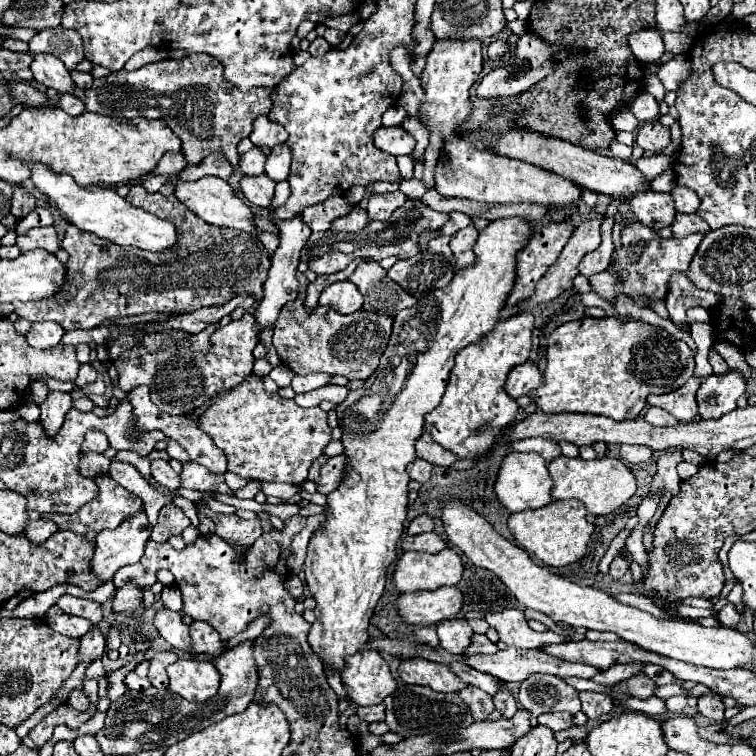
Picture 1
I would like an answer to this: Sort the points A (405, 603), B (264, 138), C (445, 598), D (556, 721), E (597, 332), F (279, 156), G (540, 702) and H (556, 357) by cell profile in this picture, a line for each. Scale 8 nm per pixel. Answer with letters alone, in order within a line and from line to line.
A C
B
D
E H
F
G

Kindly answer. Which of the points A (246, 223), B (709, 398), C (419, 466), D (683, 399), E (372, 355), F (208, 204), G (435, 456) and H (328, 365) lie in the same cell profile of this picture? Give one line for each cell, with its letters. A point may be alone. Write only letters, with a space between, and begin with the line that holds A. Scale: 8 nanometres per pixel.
A F
B
C
D
E H
G

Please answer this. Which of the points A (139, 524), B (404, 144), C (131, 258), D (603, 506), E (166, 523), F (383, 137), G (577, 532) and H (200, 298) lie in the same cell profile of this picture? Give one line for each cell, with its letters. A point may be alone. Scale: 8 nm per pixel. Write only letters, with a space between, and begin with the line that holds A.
A
B F
C H
D
E
G

